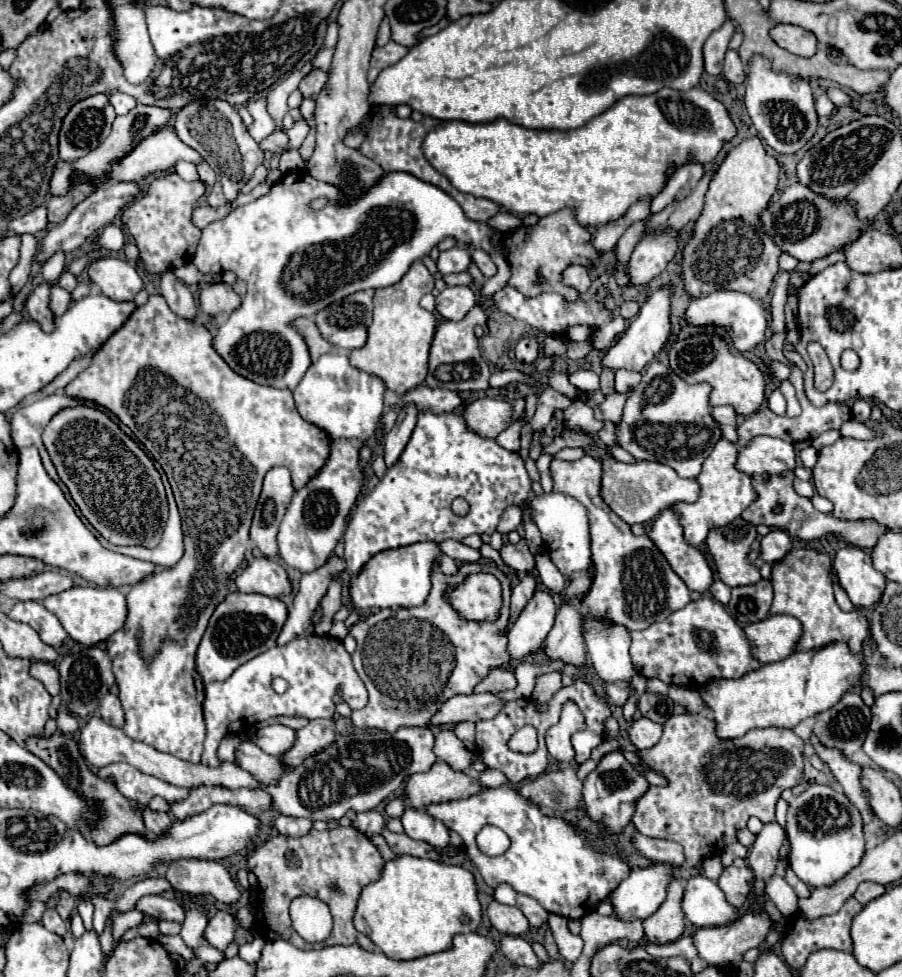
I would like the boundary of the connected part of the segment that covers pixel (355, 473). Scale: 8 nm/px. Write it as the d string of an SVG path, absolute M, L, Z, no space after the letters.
M355 439L332 440L326 464L312 480L294 492L292 502L288 504L278 532L278 548L280 558L300 572L312 572L320 568L330 558L334 546L344 534L346 516L350 514L364 480L364 472L358 468L356 444L358 442Z

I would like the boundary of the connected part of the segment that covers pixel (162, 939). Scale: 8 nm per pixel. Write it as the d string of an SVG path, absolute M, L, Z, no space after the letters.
M160 934L160 936L156 936L156 940L158 940L168 952L176 952L176 954L180 954L180 956L184 956L184 958L192 958L192 952L184 946L184 940L182 940L180 936L164 936L164 934Z

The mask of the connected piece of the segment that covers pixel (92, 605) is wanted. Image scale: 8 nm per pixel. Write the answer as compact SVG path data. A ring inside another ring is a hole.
M74 586L70 590L64 590L60 594L52 594L42 600L42 604L56 614L56 618L62 622L68 636L84 646L96 646L98 642L104 642L114 632L124 628L128 606L126 596L118 588L96 588L96 586Z

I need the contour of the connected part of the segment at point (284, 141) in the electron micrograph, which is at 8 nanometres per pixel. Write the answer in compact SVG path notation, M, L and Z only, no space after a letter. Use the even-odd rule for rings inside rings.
M274 130L268 138L264 138L262 142L260 142L260 148L264 150L264 152L272 152L272 154L280 154L280 152L284 152L286 148L288 148L288 136L286 136L286 132L282 132L282 130Z

